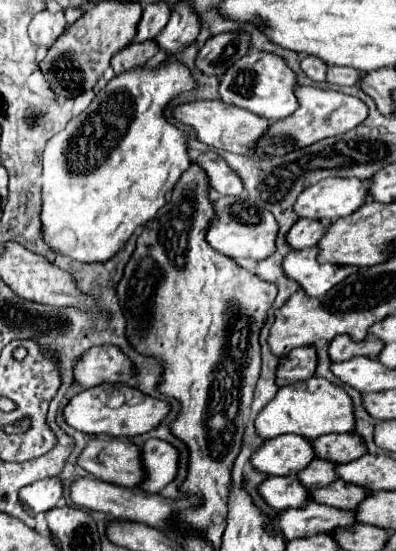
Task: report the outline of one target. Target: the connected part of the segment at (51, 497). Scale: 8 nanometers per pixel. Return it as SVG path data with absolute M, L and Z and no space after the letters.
M47 477L21 489L21 503L31 515L53 509L63 497L63 483L59 477Z

